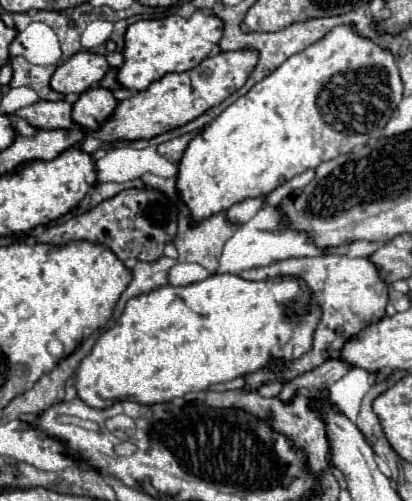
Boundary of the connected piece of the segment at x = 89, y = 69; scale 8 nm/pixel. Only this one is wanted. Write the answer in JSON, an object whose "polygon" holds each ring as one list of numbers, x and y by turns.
{"polygon":[[81,50,55,70,51,78,51,88,61,94,71,94,71,92,81,94,89,90,93,84,101,82,101,78,109,68,111,66,103,54]]}

